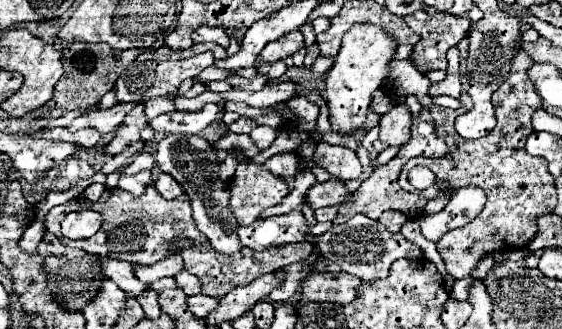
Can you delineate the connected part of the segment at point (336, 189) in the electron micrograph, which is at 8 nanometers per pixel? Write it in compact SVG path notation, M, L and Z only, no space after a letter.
M342 180L316 182L306 194L306 202L314 210L324 208L324 206L340 206L342 202L350 202L350 198L352 198L352 192L348 192Z

